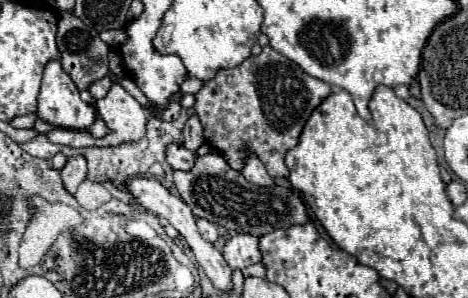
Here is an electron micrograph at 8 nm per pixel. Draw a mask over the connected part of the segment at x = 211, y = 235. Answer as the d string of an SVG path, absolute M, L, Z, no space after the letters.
M200 218L198 220L199 225L199 234L209 242L209 244L213 244L215 240L217 240L217 236L219 236L219 232L217 228L215 228L215 224L213 222L207 222L207 220Z

